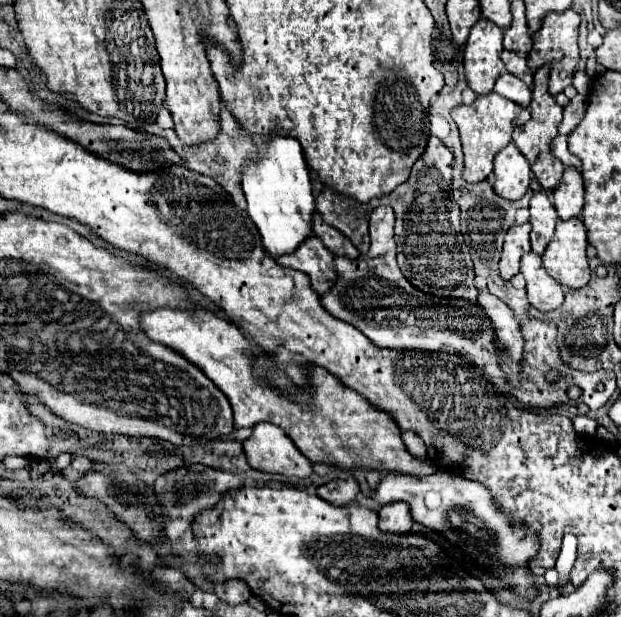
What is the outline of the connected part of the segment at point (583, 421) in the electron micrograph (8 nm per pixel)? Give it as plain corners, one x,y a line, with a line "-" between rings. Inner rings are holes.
574,416
572,418
572,424
574,424
576,436
594,436
594,432
598,428
596,420
592,420
588,416

